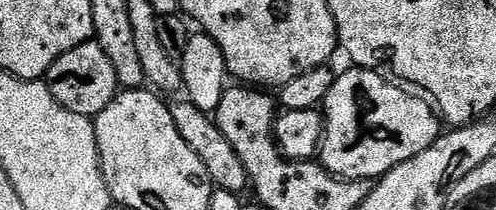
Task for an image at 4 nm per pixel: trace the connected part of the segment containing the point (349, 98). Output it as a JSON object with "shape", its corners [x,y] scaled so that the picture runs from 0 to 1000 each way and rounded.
{"shape":[[[708,314],[704,333],[675,371],[653,495],[657,624],[649,638],[645,771],[685,852],[760,862],[798,805],[798,786],[839,748],[839,729],[855,729],[855,710],[863,710],[863,690],[871,690],[893,638],[895,605],[887,581],[885,533],[849,448],[788,386],[766,338],[716,314]]]}

